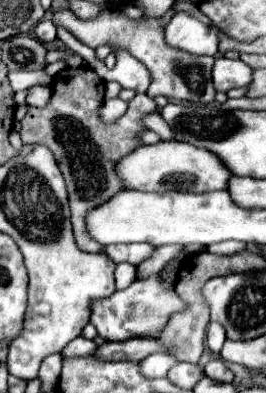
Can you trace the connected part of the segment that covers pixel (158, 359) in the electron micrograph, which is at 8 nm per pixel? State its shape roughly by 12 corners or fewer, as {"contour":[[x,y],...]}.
{"contour":[[155,353],[139,363],[143,377],[165,377],[177,359]]}

